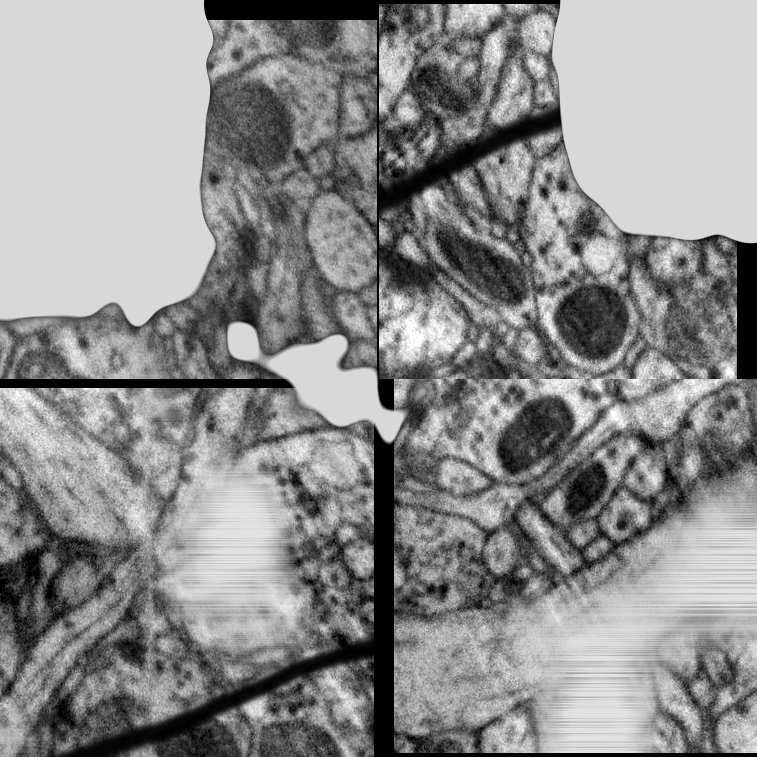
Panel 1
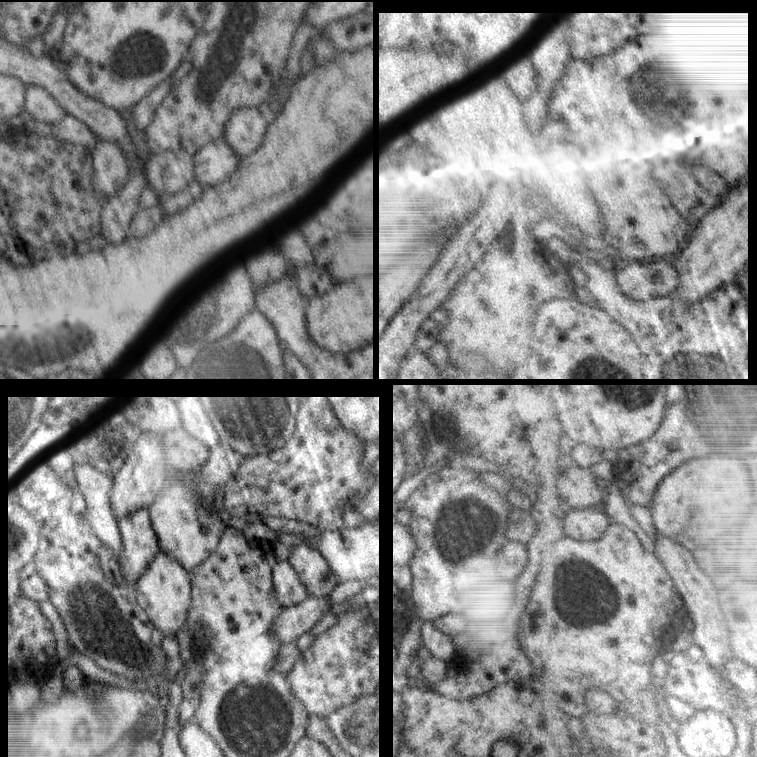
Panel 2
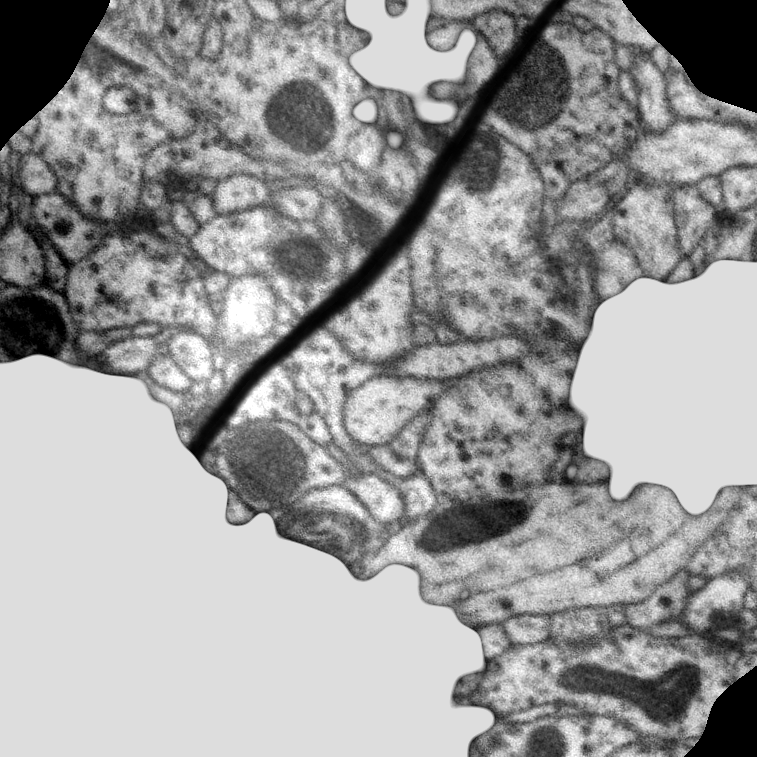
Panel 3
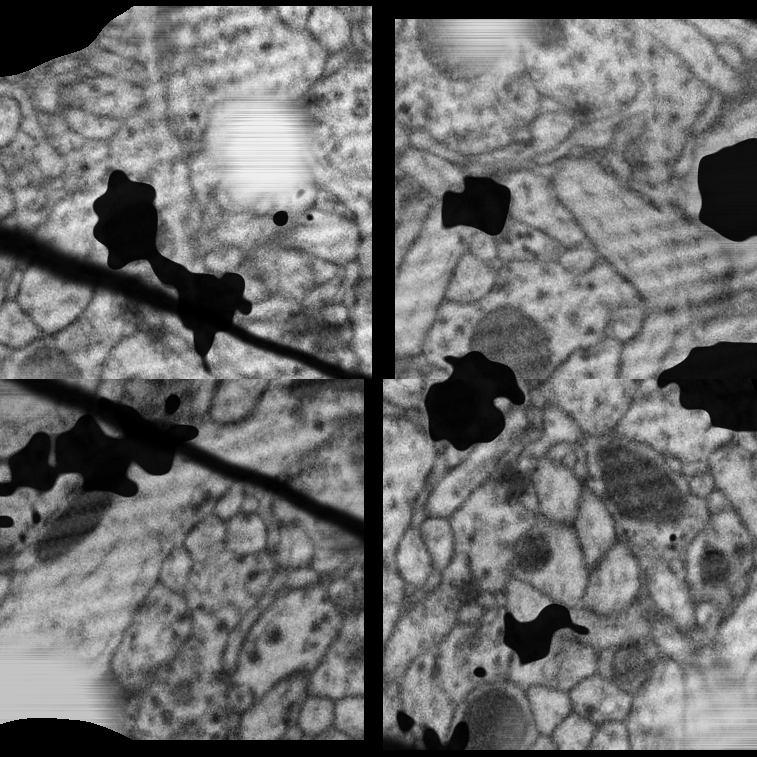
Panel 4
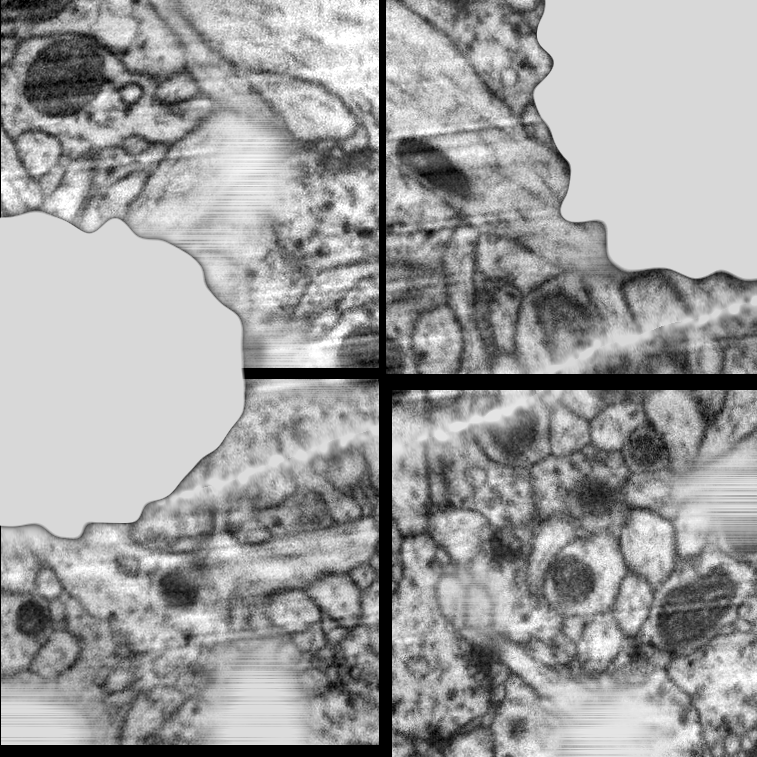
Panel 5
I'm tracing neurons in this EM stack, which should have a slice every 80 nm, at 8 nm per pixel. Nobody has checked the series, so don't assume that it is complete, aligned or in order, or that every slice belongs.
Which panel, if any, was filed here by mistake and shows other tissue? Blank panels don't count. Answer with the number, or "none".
none

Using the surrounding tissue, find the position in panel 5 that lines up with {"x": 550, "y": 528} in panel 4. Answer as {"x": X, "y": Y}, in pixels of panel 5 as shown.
{"x": 592, "y": 593}

